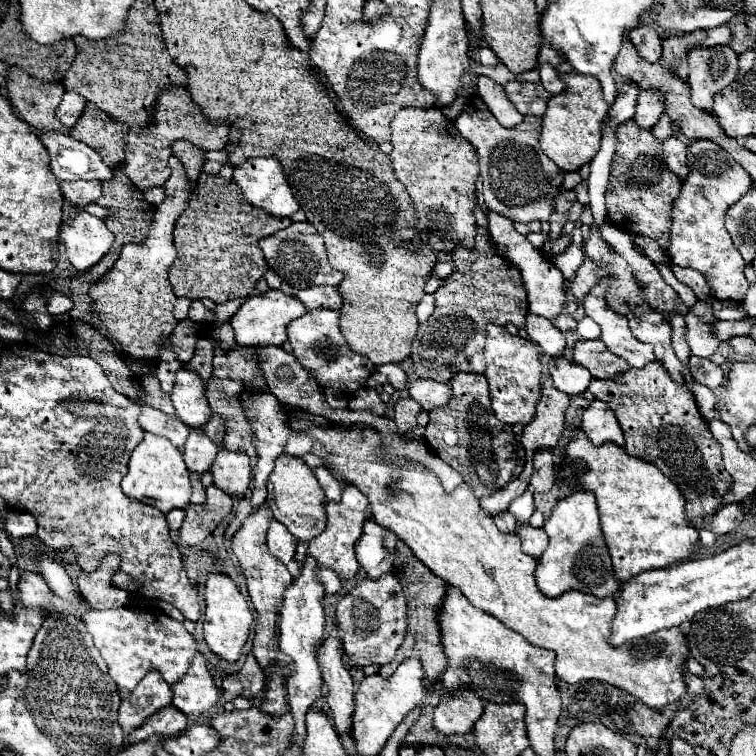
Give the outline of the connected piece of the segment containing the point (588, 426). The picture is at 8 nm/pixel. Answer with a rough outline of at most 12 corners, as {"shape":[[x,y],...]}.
{"shape":[[593,401],[581,429],[593,445],[623,447],[623,431],[611,407]]}

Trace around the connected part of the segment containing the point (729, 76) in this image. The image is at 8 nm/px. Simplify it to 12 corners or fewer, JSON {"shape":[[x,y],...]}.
{"shape":[[727,45],[693,49],[691,101],[711,113],[713,97],[737,77]]}

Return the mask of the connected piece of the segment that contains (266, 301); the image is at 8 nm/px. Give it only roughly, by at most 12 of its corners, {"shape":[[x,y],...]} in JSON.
{"shape":[[281,291],[249,297],[229,319],[241,347],[283,345],[305,305]]}

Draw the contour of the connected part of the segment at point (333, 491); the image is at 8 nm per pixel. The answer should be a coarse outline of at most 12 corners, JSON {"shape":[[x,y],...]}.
{"shape":[[323,465],[315,469],[327,501],[341,499],[343,487]]}

